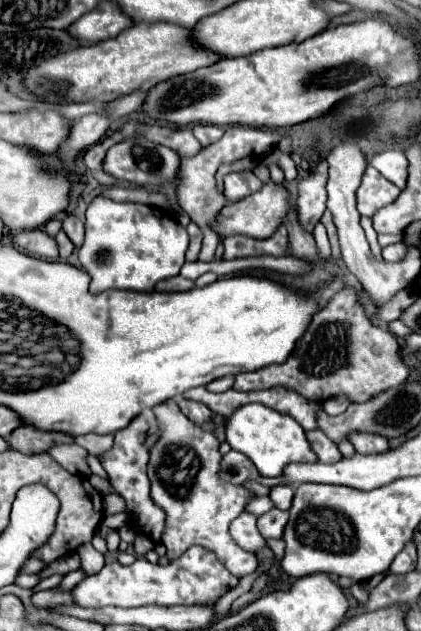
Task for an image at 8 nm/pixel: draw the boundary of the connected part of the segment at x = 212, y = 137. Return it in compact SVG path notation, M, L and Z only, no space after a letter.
M195 124L195 126L193 126L193 134L195 134L195 138L197 138L203 146L207 146L207 144L217 142L217 138L221 138L223 128L221 128L221 126L213 126L213 124Z

